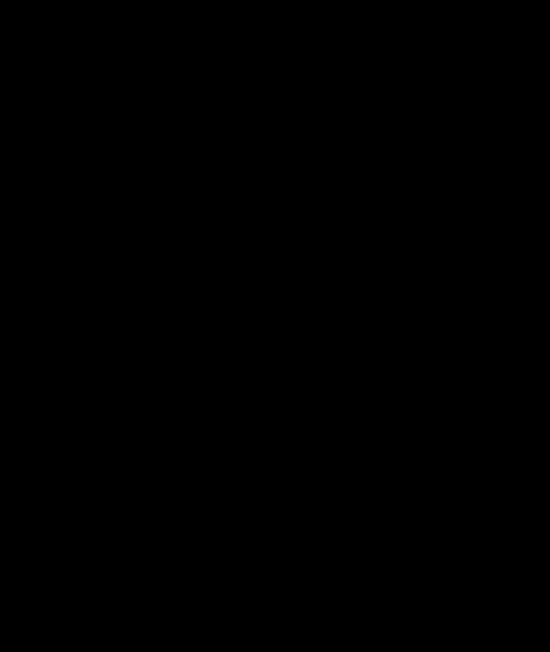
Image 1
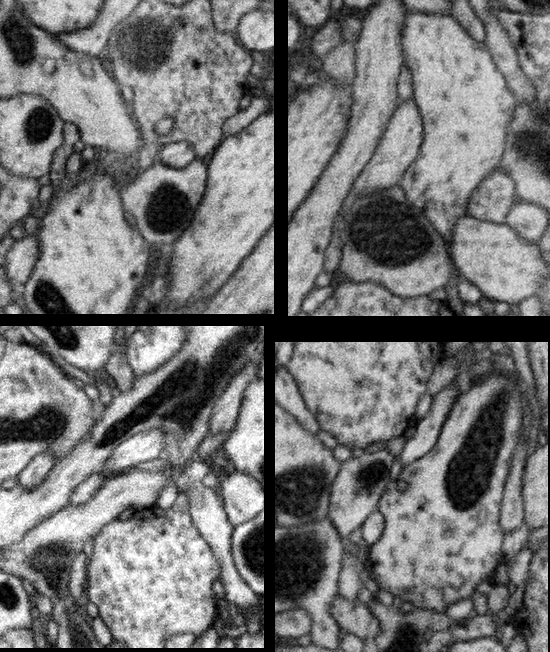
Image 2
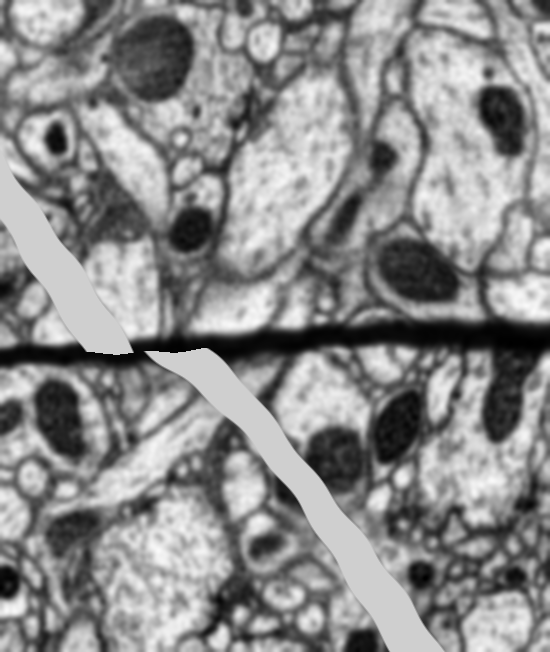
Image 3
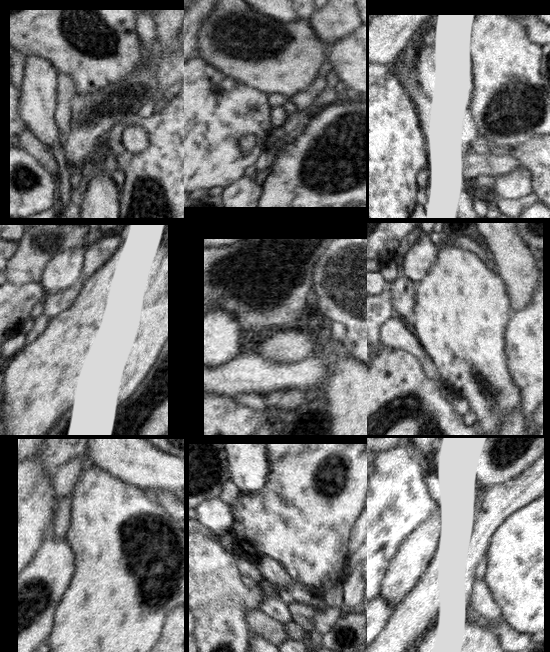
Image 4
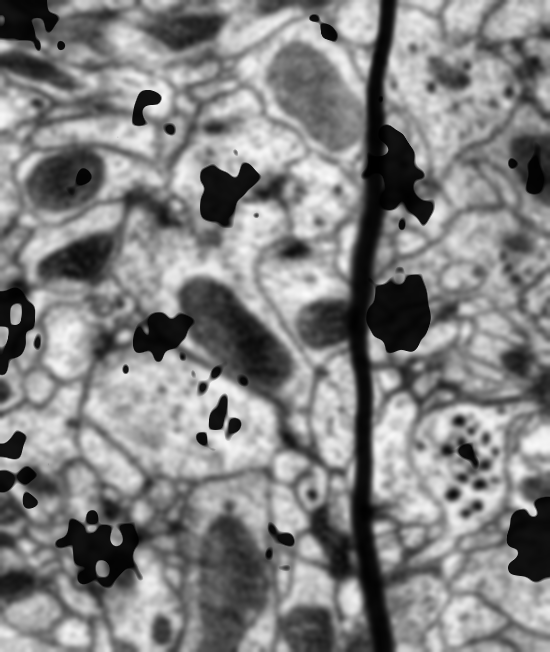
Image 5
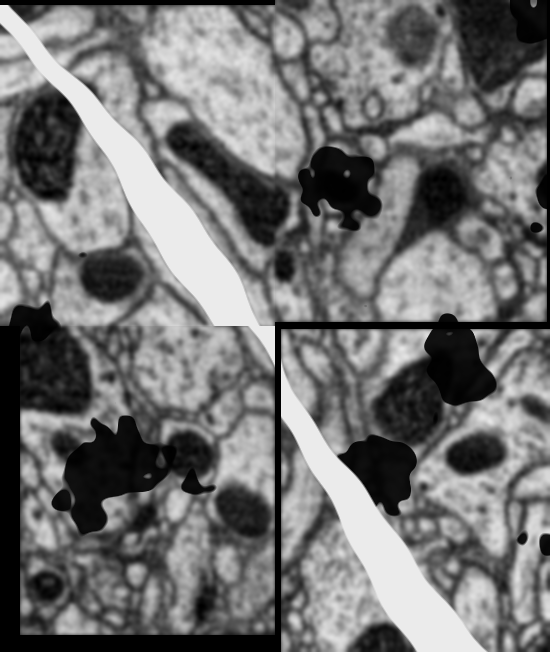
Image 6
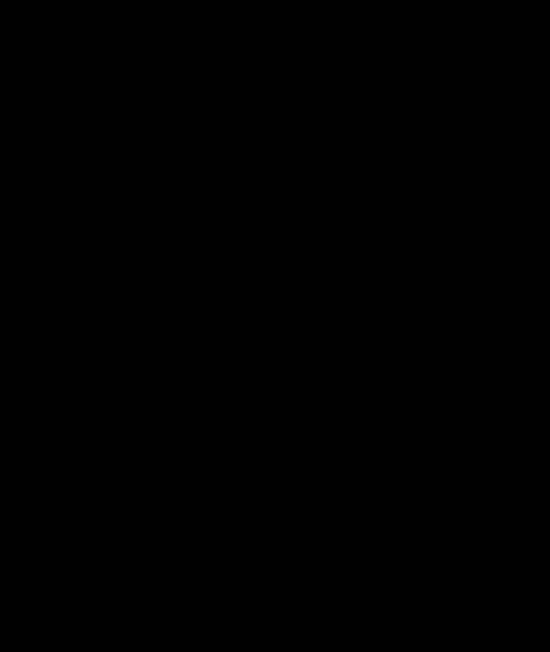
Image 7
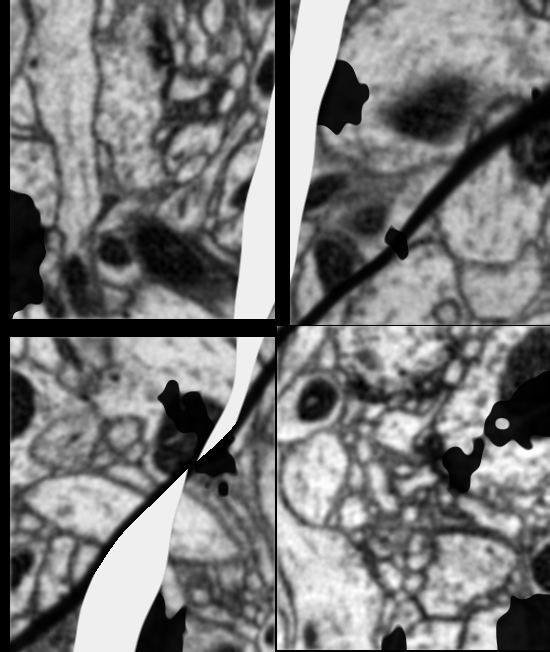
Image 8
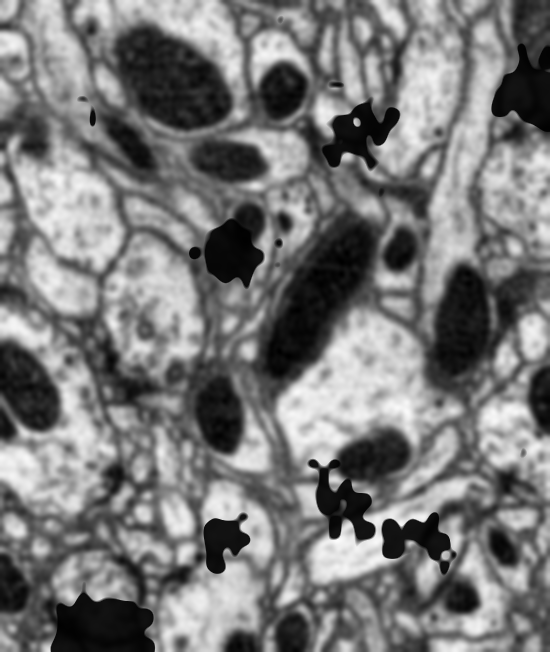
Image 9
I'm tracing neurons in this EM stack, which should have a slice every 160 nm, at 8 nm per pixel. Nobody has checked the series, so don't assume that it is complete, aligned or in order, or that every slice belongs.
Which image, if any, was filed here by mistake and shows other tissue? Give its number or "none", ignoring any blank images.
5

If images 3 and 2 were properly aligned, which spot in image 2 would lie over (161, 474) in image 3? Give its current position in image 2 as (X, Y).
(168, 486)

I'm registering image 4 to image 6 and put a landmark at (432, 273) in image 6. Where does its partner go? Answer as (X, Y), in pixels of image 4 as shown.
(474, 295)

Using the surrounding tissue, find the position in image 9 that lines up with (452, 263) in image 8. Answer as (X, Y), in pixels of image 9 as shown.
(126, 260)

